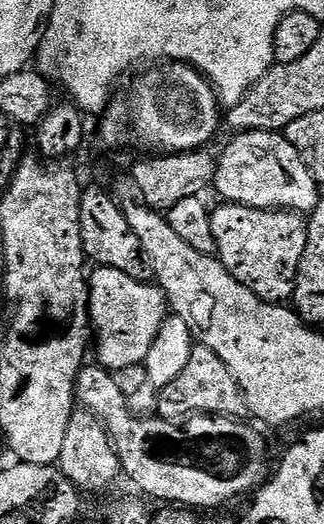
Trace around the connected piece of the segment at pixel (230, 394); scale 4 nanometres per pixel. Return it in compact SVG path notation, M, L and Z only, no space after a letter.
M197 344L183 372L179 372L179 376L158 393L156 413L170 420L181 420L195 414L225 414L228 418L244 419L247 407L245 395L241 393L235 376L231 376L231 368L227 368L211 348Z

